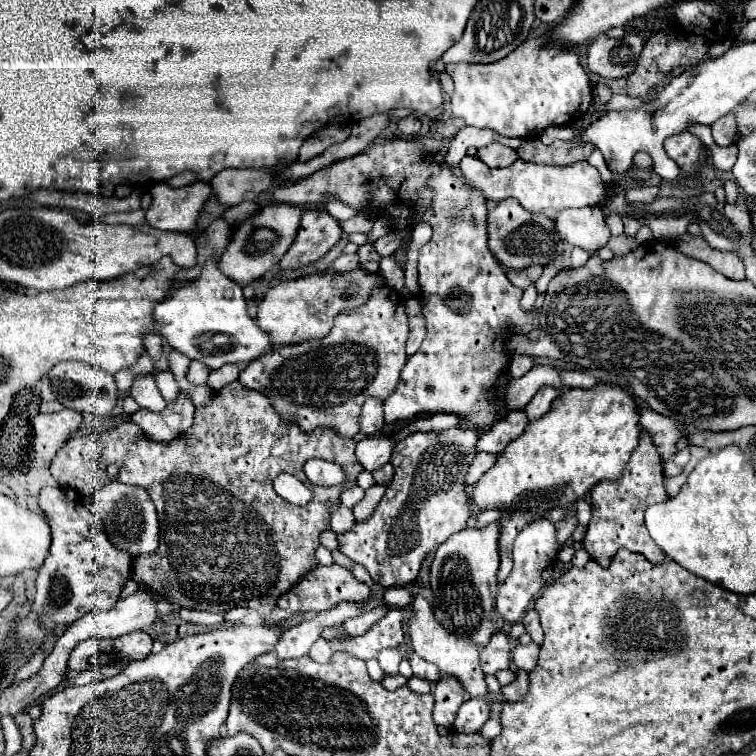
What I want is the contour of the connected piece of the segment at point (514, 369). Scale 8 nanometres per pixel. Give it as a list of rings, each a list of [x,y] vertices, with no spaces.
[[[511,356],[509,360],[509,372],[513,378],[521,378],[531,368],[533,368],[533,358],[529,356]]]

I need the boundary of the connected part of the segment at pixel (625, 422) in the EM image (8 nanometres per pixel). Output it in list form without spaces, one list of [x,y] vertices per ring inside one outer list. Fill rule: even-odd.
[[[597,382],[595,388],[563,388],[559,398],[553,402],[553,410],[549,410],[543,418],[529,422],[525,434],[519,440],[513,440],[505,452],[497,456],[497,462],[491,470],[487,470],[473,488],[473,502],[481,508],[501,508],[505,514],[499,520],[501,538],[499,538],[499,554],[501,566],[497,574],[497,582],[503,584],[511,572],[511,548],[519,530],[531,518],[545,518],[553,508],[571,508],[579,498],[585,498],[587,492],[601,480],[617,480],[621,470],[629,462],[631,452],[635,450],[641,434],[639,424],[639,402],[631,392],[627,392],[617,382]]]

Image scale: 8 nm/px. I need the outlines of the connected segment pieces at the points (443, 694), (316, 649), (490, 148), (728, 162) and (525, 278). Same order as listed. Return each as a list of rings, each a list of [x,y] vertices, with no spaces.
[[[441,674],[439,682],[433,686],[433,696],[435,696],[435,710],[433,710],[435,724],[451,728],[459,706],[465,700],[469,700],[469,694],[463,690],[461,682],[455,676]]]
[[[319,638],[319,640],[311,646],[311,650],[309,650],[309,656],[311,656],[315,662],[319,662],[319,664],[327,664],[333,654],[335,654],[335,652],[331,650],[329,640],[323,640],[323,638]]]
[[[493,142],[479,148],[479,158],[491,168],[503,168],[503,166],[511,166],[511,162],[517,160],[517,152],[499,142]]]
[[[733,143],[731,146],[733,148],[729,148],[729,146],[727,148],[719,148],[715,144],[707,146],[709,152],[711,152],[711,160],[713,160],[715,168],[721,170],[721,172],[729,172],[733,168],[735,160],[737,160],[737,144]]]
[[[529,266],[529,268],[523,268],[523,270],[513,270],[509,268],[507,270],[507,278],[521,290],[527,290],[531,284],[537,282],[537,278],[541,276],[543,272],[543,266]]]

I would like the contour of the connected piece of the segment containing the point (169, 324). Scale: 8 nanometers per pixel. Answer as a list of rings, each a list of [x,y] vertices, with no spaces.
[[[207,258],[201,276],[193,282],[181,284],[153,310],[155,332],[167,340],[167,344],[185,354],[189,360],[203,362],[209,370],[217,370],[223,364],[245,364],[271,350],[267,334],[263,334],[253,318],[247,314],[241,286],[223,276],[217,268],[217,258]]]

